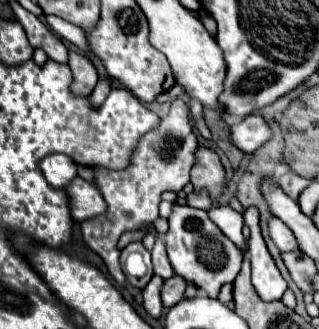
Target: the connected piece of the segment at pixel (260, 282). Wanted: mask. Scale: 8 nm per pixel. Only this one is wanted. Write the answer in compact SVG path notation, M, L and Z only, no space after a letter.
M249 207L245 213L245 225L249 227L251 235L249 235L249 257L251 257L251 281L253 287L259 295L259 299L263 299L265 303L271 301L279 301L281 295L287 289L285 279L281 277L279 269L275 267L267 245L261 237L261 229L259 229L259 213L255 207Z

